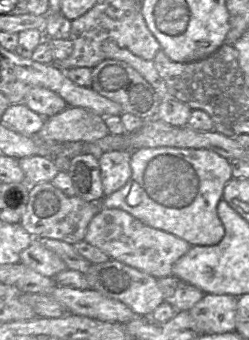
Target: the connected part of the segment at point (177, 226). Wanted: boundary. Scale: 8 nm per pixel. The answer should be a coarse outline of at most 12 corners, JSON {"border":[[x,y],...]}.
{"border":[[207,149],[131,152],[98,202],[191,246],[224,237],[230,161]]}

